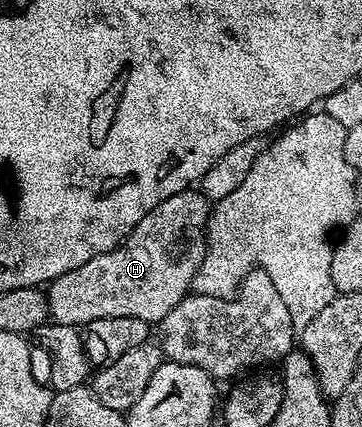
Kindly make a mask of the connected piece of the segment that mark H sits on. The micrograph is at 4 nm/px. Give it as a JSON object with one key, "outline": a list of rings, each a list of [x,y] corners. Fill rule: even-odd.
{"outline":[[[196,188],[178,192],[154,207],[147,221],[152,222],[156,231],[148,227],[147,221],[142,221],[110,252],[94,256],[82,268],[66,272],[50,283],[46,293],[51,321],[77,328],[114,316],[134,316],[134,320],[146,320],[149,324],[163,322],[192,290],[192,281],[206,249],[206,238],[201,233],[205,214],[206,199]]]}

